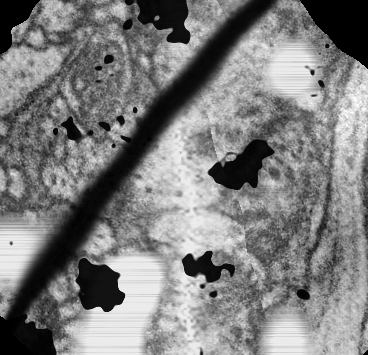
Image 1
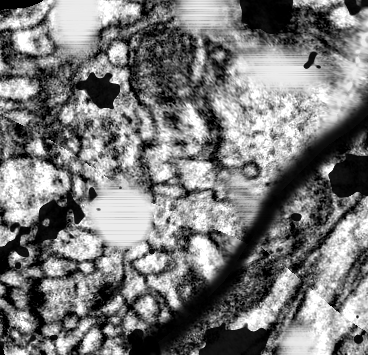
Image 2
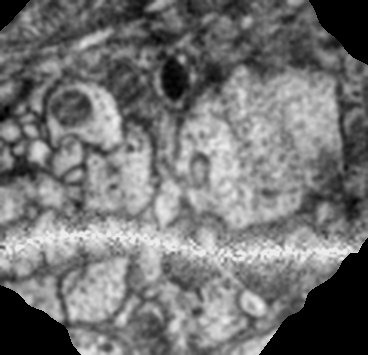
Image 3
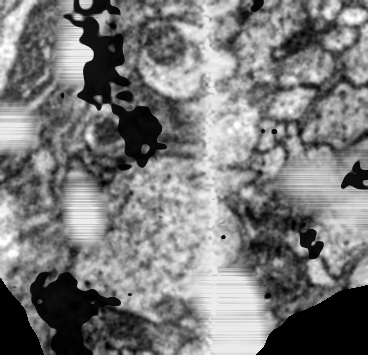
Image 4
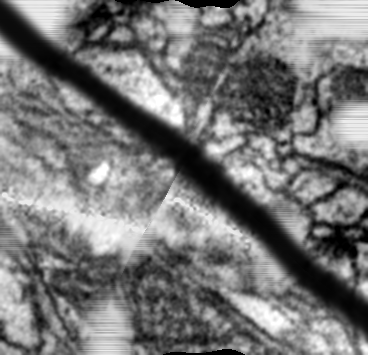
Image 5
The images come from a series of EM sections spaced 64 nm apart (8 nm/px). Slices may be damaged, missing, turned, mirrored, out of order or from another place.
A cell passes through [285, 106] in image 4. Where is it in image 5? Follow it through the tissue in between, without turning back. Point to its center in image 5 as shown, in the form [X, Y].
[310, 186]

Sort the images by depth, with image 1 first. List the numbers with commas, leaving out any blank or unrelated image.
1, 2, 3, 4, 5

